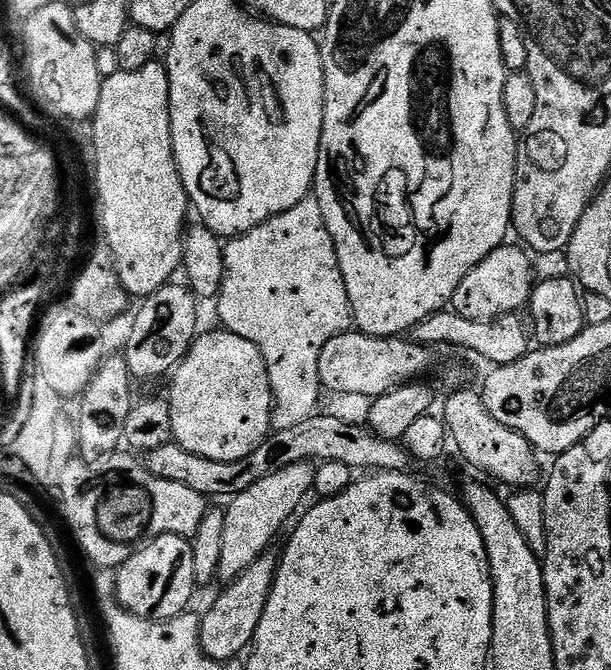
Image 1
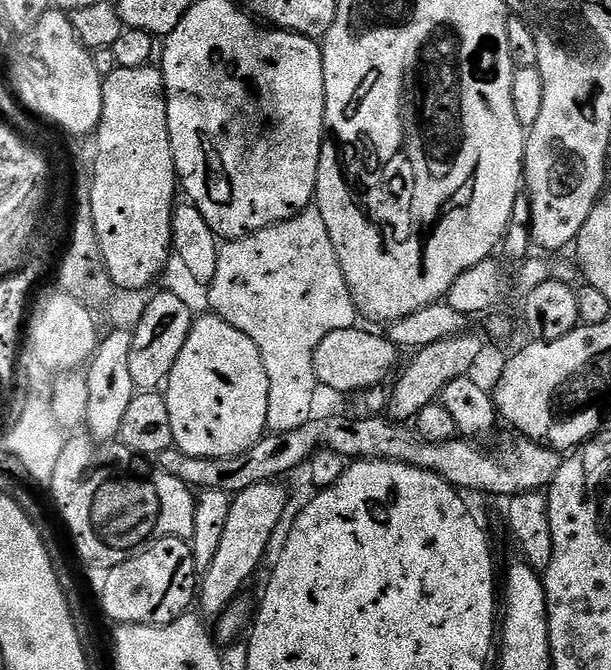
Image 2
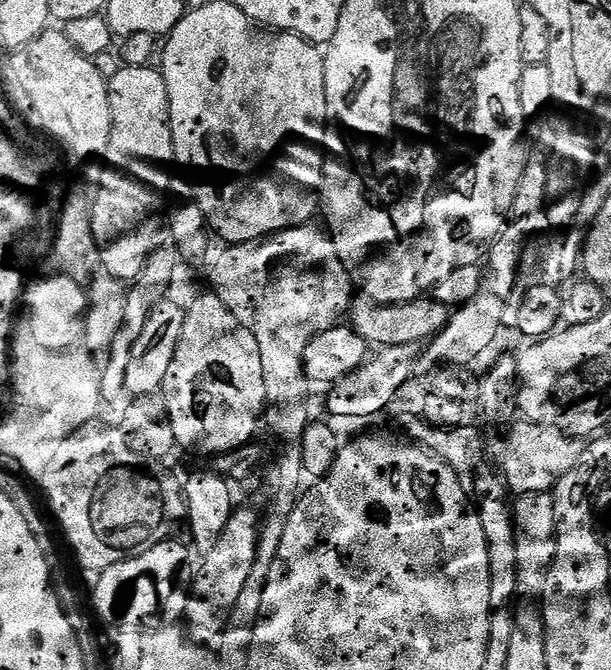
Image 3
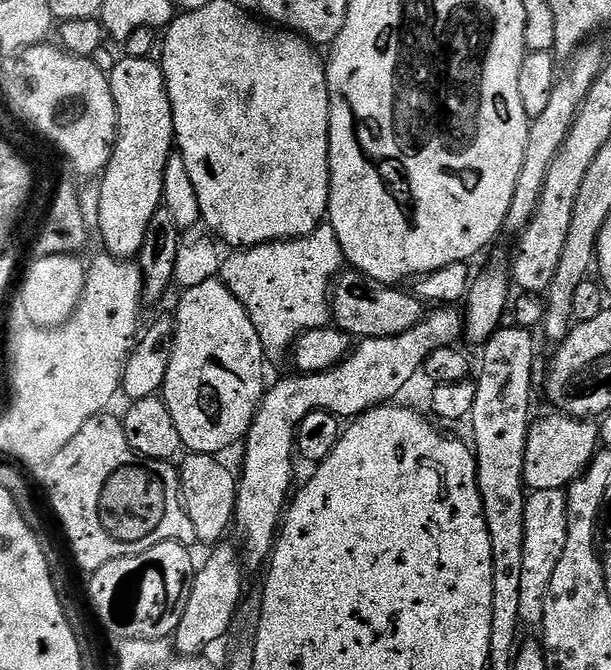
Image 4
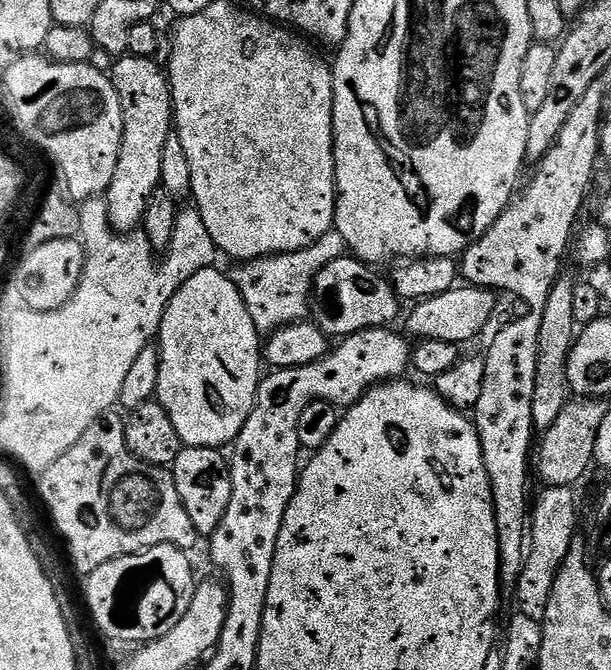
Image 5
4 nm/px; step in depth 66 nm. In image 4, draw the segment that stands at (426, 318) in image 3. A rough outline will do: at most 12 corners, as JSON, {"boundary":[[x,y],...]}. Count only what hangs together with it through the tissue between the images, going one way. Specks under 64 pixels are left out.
{"boundary":[[344,270],[330,320],[350,338],[406,334],[426,315],[411,291]]}

